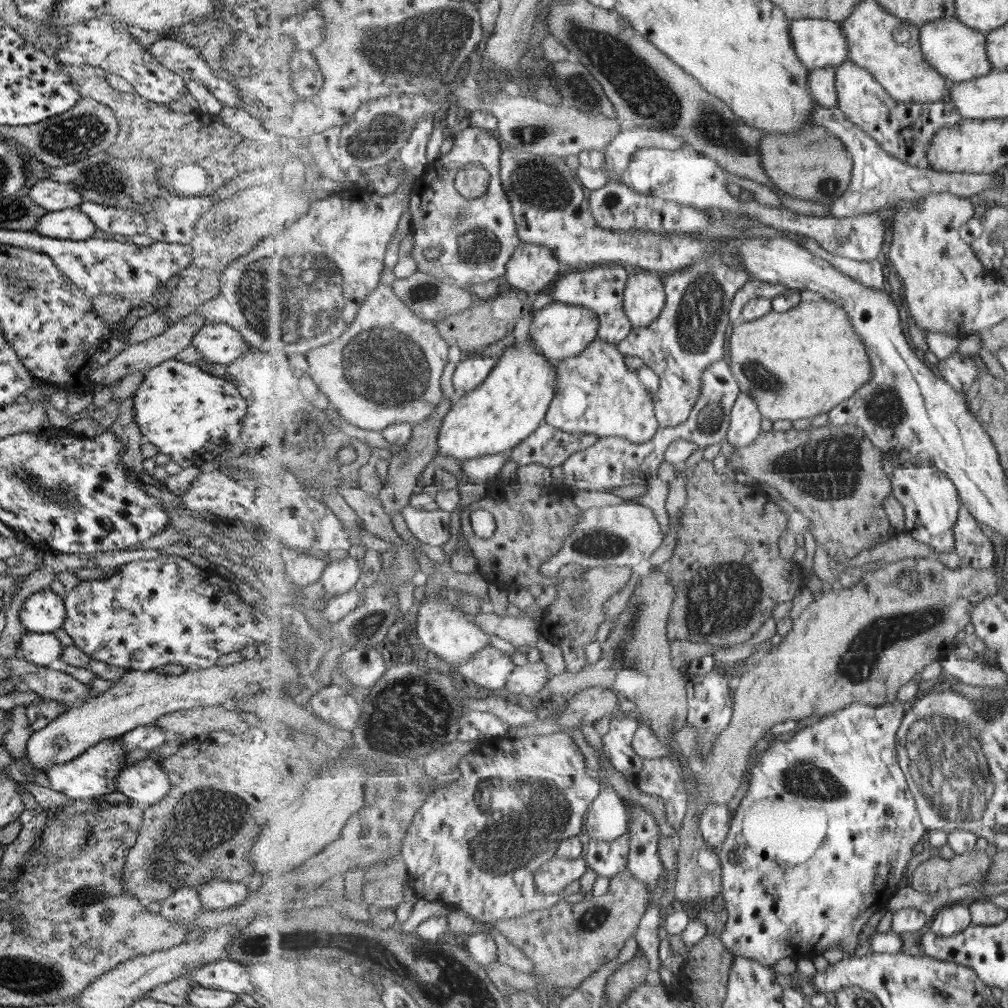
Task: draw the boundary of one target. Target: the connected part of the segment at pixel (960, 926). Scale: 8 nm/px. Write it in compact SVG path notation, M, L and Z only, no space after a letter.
M958 903L943 909L930 921L928 927L939 936L956 936L972 924L972 916L967 903Z

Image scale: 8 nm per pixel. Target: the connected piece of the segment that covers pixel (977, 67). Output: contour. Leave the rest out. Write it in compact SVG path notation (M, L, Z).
M955 16L926 22L920 26L921 51L927 63L949 81L973 80L980 76L987 76L993 71L987 51L987 39L987 34L967 26Z

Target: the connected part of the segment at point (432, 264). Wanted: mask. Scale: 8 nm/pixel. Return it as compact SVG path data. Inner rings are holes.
M469 126L455 133L455 143L446 155L425 166L423 175L414 183L410 201L414 241L408 251L418 262L419 272L435 274L465 289L485 284L488 280L501 280L501 276L505 276L507 263L522 243L500 177L500 160L505 149L506 146L493 136L491 130ZM471 164L489 170L491 184L485 196L477 200L459 200L455 176ZM430 248L437 248L439 256L428 259L426 252Z

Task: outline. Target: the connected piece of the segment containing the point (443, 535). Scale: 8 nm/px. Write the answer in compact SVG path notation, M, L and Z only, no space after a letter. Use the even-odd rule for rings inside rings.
M408 504L401 513L408 529L421 543L441 547L451 540L451 518L441 510L423 510Z

